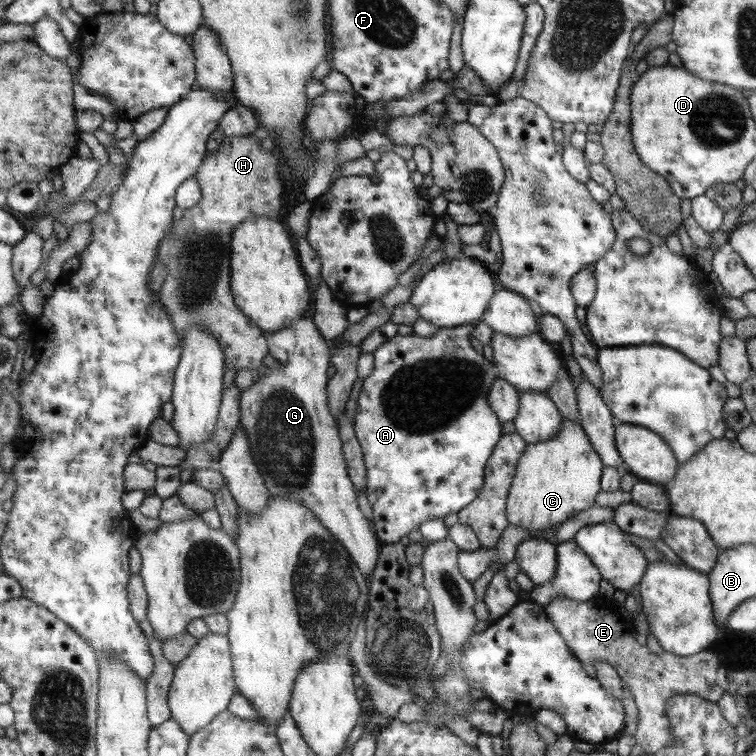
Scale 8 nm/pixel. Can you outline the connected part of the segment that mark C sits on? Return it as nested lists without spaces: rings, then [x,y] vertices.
[[[563,419],[559,431],[553,437],[526,445],[523,456],[519,457],[506,499],[507,525],[521,528],[529,533],[530,538],[536,538],[543,529],[567,521],[569,517],[575,517],[575,514],[589,509],[594,504],[595,496],[601,491],[602,468],[602,460],[591,446],[586,431],[577,420]]]

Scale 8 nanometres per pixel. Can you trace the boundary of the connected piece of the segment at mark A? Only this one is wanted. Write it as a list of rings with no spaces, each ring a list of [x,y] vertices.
[[[463,325],[456,328],[438,329],[435,335],[429,338],[417,337],[412,334],[407,336],[396,334],[372,352],[373,370],[367,378],[362,379],[355,418],[352,424],[354,435],[363,453],[362,457],[367,474],[365,495],[373,516],[370,526],[373,528],[375,538],[378,539],[381,545],[391,545],[398,542],[401,536],[407,536],[409,532],[418,530],[419,524],[423,520],[442,519],[447,514],[458,513],[459,510],[475,500],[479,492],[482,492],[487,461],[490,460],[491,453],[494,452],[495,445],[498,444],[502,433],[497,416],[490,410],[490,406],[486,402],[486,398],[490,394],[491,383],[497,379],[495,364],[487,360],[483,354],[475,352],[469,337],[469,326]]]

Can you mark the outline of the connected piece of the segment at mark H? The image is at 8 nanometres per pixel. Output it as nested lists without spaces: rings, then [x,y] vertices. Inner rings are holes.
[[[252,134],[227,137],[216,150],[206,153],[194,177],[200,188],[199,202],[182,209],[181,218],[171,222],[167,236],[157,246],[155,260],[167,270],[157,300],[170,314],[180,347],[184,331],[197,325],[218,340],[225,369],[257,369],[263,364],[267,344],[264,333],[235,307],[230,294],[231,231],[247,218],[279,217],[283,190],[279,160],[261,150]]]

